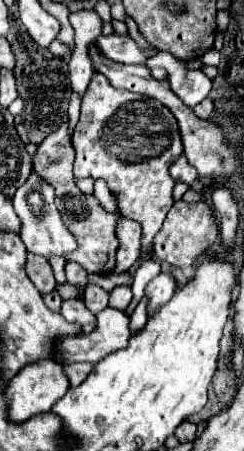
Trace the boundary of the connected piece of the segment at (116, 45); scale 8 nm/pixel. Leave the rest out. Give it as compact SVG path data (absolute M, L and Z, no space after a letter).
M110 34L110 36L98 36L90 46L98 48L104 58L120 62L120 64L144 64L148 58L144 52L138 50L134 40L130 36L120 36L120 34Z

